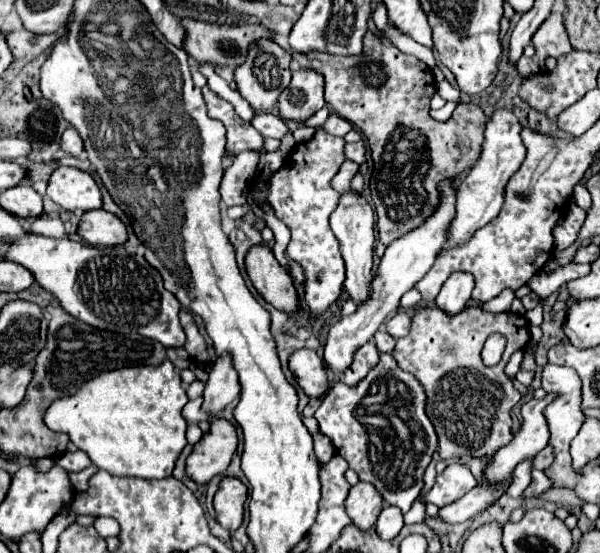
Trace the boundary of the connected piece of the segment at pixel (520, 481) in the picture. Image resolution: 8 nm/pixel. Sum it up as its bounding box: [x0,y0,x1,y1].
[506,460,532,498]

